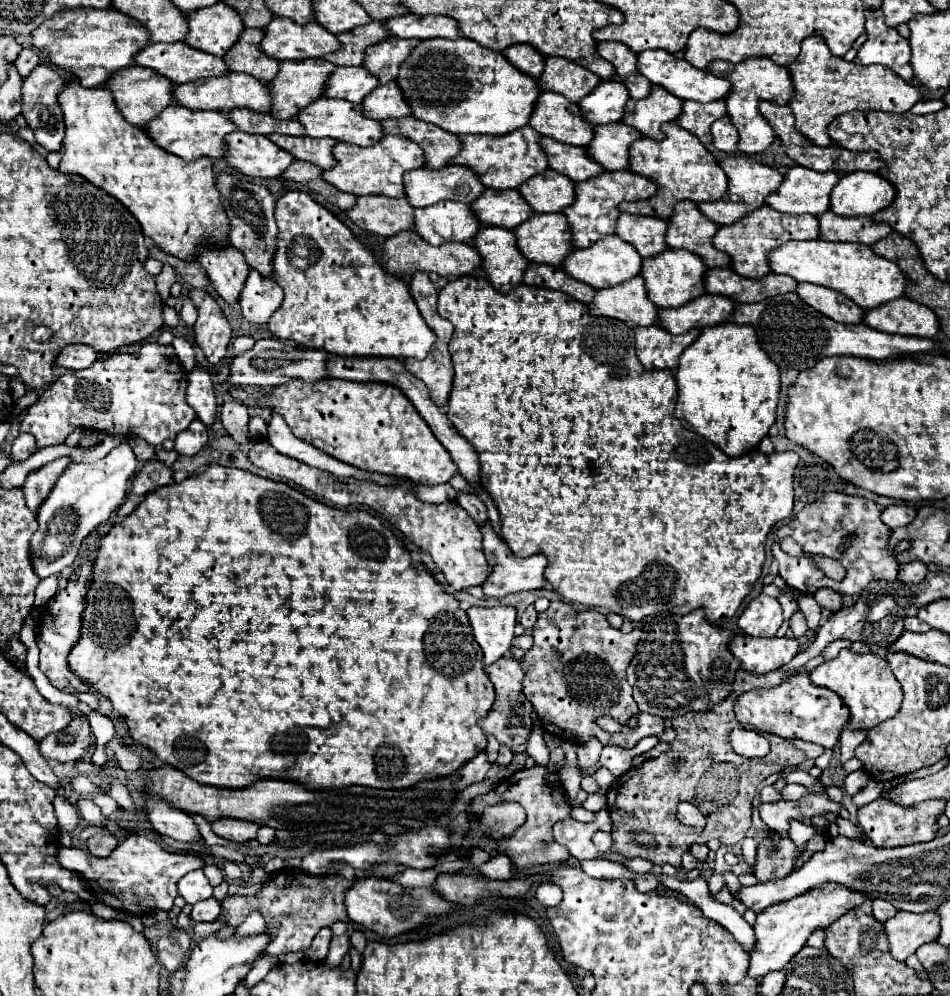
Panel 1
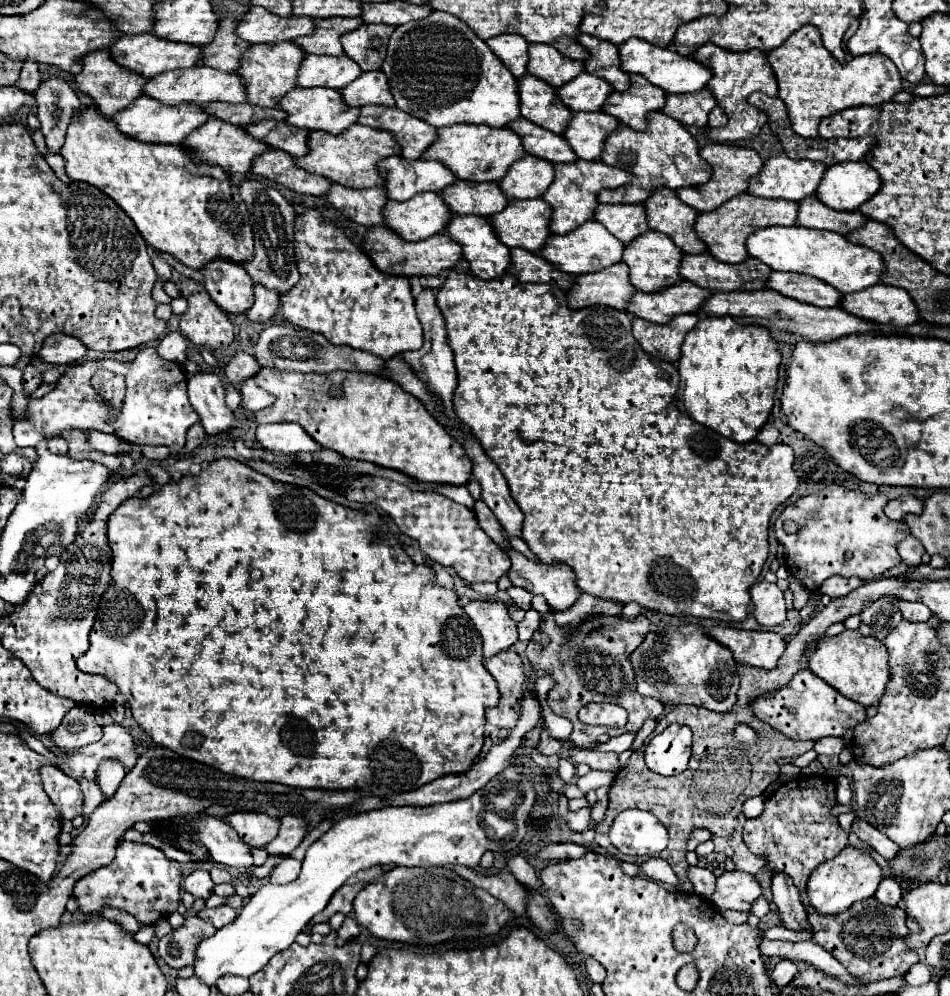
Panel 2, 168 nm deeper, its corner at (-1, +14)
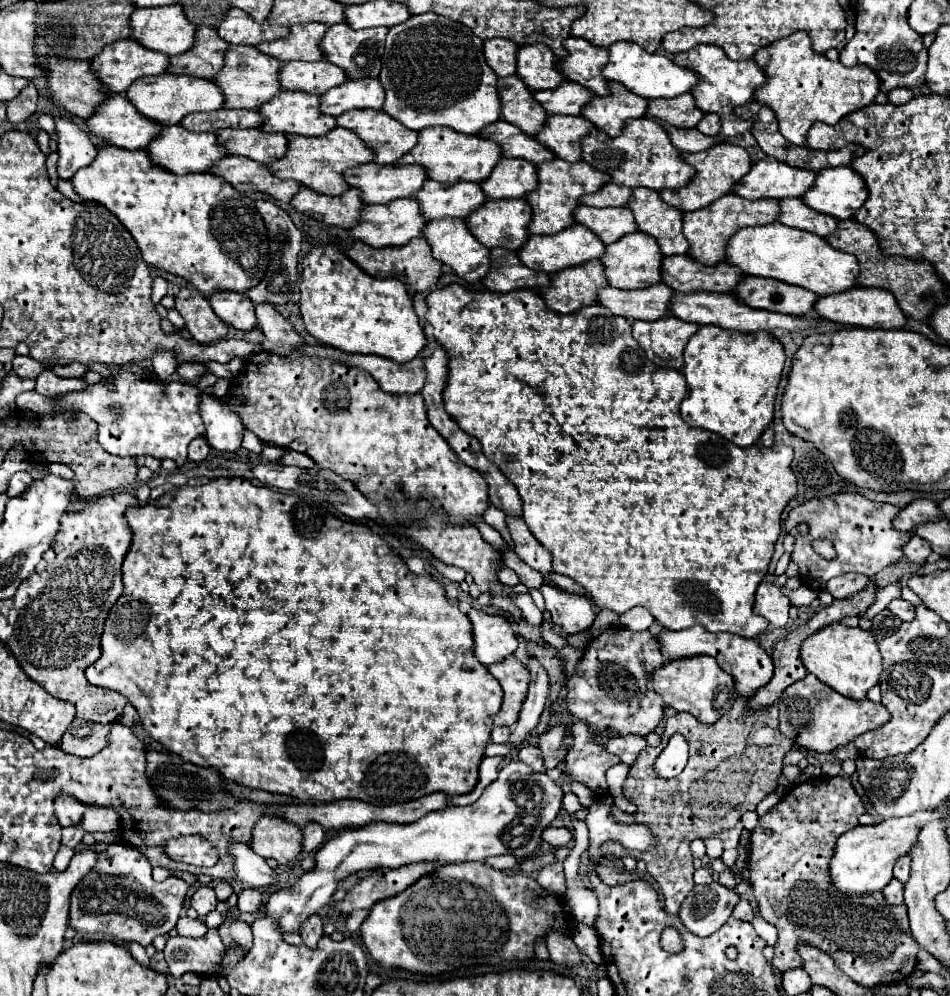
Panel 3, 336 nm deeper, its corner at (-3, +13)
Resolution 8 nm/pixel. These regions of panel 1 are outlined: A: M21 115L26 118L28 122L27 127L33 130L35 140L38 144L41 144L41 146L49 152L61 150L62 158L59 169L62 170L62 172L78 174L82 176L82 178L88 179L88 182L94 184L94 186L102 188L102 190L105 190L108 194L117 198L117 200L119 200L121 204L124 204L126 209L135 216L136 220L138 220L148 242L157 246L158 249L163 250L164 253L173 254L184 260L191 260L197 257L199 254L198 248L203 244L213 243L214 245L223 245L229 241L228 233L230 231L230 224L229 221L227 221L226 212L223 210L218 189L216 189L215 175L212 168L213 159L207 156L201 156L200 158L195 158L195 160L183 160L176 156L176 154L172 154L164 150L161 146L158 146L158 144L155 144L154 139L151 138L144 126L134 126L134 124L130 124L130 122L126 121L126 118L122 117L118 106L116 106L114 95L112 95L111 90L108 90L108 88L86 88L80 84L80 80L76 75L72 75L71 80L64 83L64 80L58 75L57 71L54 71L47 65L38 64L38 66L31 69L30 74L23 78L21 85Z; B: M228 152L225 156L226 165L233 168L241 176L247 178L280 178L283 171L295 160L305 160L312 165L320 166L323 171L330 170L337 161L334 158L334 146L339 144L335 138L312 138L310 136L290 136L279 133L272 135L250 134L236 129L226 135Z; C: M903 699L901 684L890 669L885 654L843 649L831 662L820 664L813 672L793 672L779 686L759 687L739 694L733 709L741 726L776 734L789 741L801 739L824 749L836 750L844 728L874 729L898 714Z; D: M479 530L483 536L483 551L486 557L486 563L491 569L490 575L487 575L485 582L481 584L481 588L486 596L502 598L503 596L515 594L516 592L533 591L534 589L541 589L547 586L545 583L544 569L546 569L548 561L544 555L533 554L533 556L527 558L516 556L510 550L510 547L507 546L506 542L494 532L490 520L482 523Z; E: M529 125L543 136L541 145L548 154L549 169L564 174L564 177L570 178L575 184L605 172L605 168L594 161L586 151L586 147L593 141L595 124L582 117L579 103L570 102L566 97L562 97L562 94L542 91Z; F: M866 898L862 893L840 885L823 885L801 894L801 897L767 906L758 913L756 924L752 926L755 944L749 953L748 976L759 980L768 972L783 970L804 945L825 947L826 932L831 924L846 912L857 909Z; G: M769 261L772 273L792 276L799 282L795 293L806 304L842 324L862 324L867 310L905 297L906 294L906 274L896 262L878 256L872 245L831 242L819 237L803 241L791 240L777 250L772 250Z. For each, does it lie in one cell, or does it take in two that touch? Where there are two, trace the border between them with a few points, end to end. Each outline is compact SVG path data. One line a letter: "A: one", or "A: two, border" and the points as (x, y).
A: two, border (65, 83), (59, 90), (56, 98), (64, 124), (61, 149)
B: two, border (269, 135), (271, 141), (289, 151), (297, 159)
C: two, border (809, 672), (808, 676), (814, 683), (831, 689), (845, 705), (849, 712), (845, 727)
D: one
E: two, border (543, 137), (553, 137), (564, 143), (585, 147)
F: two, border (826, 929), (818, 927), (807, 938), (807, 944)
G: two, border (799, 283), (805, 281), (831, 287), (847, 295), (865, 311)

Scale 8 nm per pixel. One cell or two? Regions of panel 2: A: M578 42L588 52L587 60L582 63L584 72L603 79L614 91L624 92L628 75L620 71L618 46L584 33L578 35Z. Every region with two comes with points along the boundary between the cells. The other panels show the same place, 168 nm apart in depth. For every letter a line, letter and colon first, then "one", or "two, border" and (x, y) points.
A: one

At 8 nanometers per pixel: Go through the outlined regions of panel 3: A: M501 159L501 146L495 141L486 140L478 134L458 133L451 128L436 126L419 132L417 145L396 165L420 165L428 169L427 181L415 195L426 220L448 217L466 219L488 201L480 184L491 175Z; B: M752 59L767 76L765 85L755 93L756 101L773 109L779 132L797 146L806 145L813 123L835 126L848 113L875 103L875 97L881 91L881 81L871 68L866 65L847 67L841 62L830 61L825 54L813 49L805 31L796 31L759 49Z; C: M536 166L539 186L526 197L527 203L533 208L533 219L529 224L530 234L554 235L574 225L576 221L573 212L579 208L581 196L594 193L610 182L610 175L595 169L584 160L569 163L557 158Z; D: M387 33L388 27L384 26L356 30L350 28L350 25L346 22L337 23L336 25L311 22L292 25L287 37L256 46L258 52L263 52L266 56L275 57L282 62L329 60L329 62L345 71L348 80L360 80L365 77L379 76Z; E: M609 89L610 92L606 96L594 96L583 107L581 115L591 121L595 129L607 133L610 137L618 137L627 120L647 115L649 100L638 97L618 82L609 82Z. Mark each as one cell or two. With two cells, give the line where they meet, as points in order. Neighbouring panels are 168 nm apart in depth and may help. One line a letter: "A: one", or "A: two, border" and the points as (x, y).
A: two, border (428, 178), (446, 183), (469, 181), (479, 184)
B: one
C: one
D: two, border (330, 25), (320, 40), (321, 51), (325, 59)
E: one

